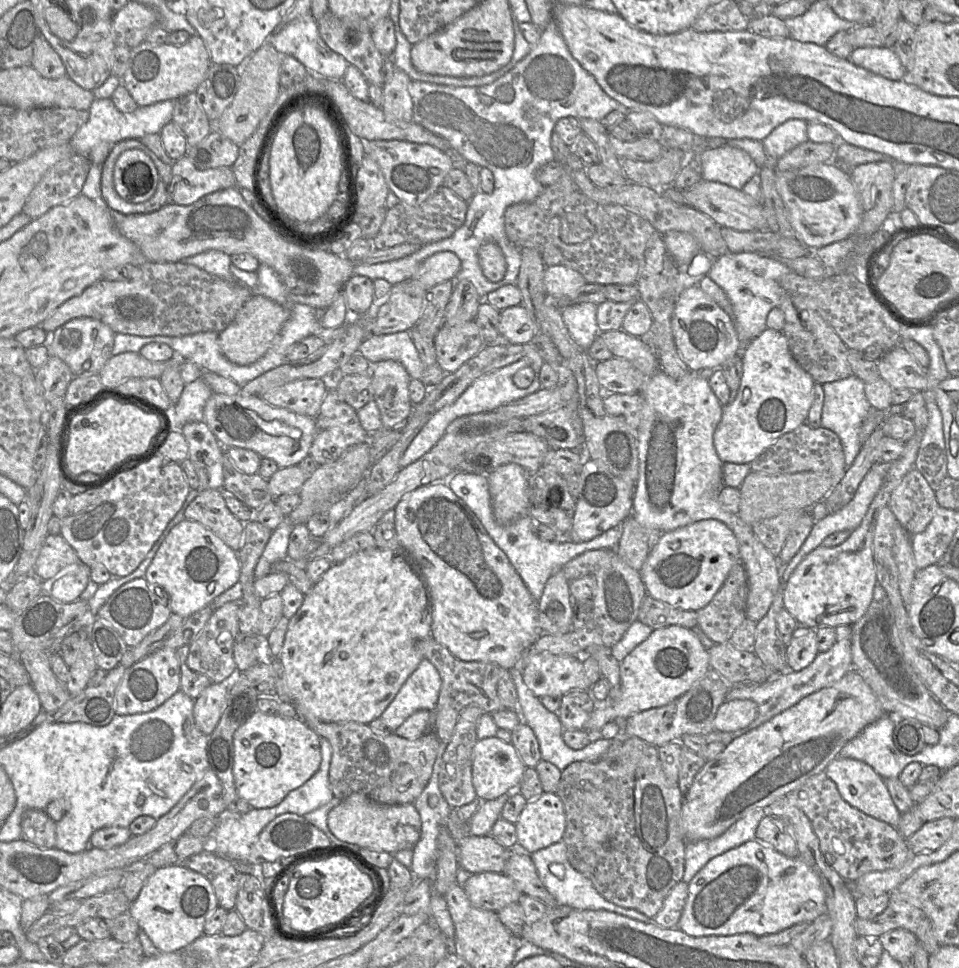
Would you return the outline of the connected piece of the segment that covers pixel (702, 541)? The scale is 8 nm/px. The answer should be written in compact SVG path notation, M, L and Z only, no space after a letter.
M704 519L663 533L639 573L649 596L678 609L698 611L712 600L737 563L741 563L739 545L732 530L722 521Z

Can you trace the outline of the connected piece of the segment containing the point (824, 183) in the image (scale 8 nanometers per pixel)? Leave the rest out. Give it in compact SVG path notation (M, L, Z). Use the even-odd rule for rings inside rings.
M833 162L783 172L776 170L775 184L788 211L789 222L796 238L810 250L844 240L856 232L862 219L862 207L849 171L840 169Z

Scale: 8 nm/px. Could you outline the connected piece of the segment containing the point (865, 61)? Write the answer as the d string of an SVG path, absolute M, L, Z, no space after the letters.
M861 47L852 51L849 58L852 64L864 68L874 74L880 75L889 80L901 80L905 77L907 71L901 64L900 59L893 50L885 47Z

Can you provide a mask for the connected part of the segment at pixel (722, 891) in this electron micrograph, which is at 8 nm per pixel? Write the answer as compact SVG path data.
M757 839L745 842L710 860L689 882L688 897L678 928L694 937L776 934L827 913L826 897L818 875L800 858L789 858Z

